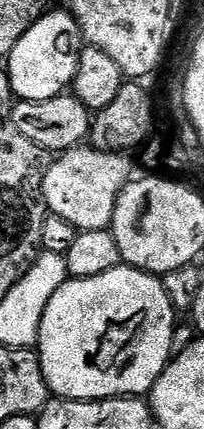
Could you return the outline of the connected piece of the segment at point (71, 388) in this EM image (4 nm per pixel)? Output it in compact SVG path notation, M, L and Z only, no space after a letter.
M118 266L107 270L107 274L99 274L95 278L66 279L65 284L59 286L55 294L51 294L51 302L47 302L47 310L43 310L43 322L39 326L39 338L35 345L35 351L43 370L43 378L47 382L50 393L66 402L109 402L114 398L144 397L153 391L159 374L163 374L163 370L174 355L173 319L175 319L175 313L171 306L171 298L167 298L164 283L151 272L140 272L138 268Z

